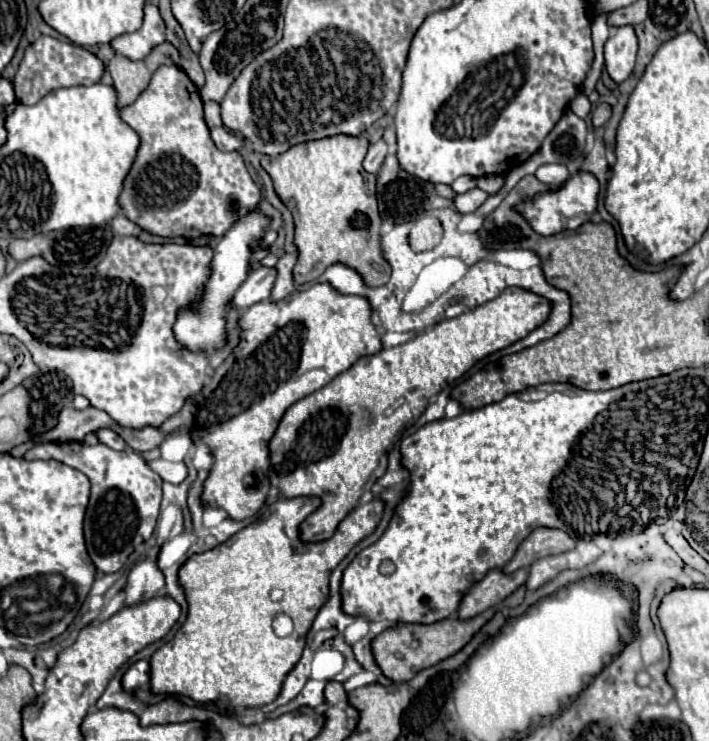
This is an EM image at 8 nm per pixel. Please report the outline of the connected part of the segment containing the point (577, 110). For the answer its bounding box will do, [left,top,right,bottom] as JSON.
[570,92,592,118]

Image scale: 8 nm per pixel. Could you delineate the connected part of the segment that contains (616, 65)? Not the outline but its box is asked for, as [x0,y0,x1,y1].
[604,26,638,82]

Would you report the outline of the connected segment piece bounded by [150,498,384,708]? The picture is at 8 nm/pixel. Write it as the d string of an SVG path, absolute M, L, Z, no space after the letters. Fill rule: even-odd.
M294 498L278 500L268 506L262 516L242 528L224 544L192 554L178 570L178 584L184 590L188 602L188 614L174 638L158 648L150 658L150 690L152 694L176 694L192 698L198 704L220 702L222 706L234 708L258 708L274 702L280 692L284 676L294 668L304 650L306 632L312 626L312 620L318 612L318 604L326 600L326 580L330 572L344 560L344 556L368 534L374 532L376 524L382 518L384 504L372 500L364 506L352 510L336 528L330 540L302 546L298 538L300 522L320 506L318 498ZM272 590L282 590L282 600L272 600ZM278 614L286 614L294 622L294 632L286 638L274 634L272 622Z

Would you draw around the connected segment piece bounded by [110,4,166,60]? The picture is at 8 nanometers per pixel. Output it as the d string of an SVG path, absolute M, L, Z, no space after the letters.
M146 4L144 8L144 22L142 28L132 32L132 34L122 34L116 36L110 46L116 54L126 56L128 60L142 60L144 56L150 54L150 50L158 44L162 44L164 38L164 24L158 12L158 6Z

